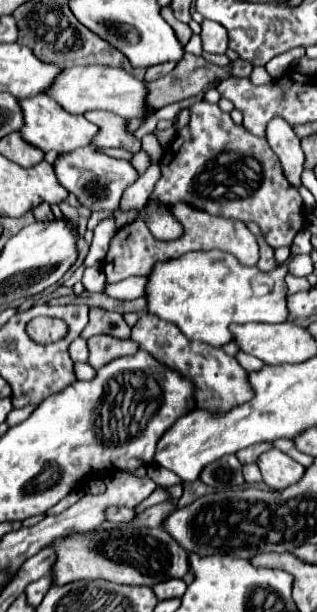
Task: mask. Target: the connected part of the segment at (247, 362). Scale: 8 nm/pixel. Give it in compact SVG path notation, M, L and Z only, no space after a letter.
M239 352L239 354L235 356L235 360L237 360L247 372L253 372L253 370L259 370L259 368L265 366L259 358L255 358L255 356L251 356L251 354L245 354L245 352Z

